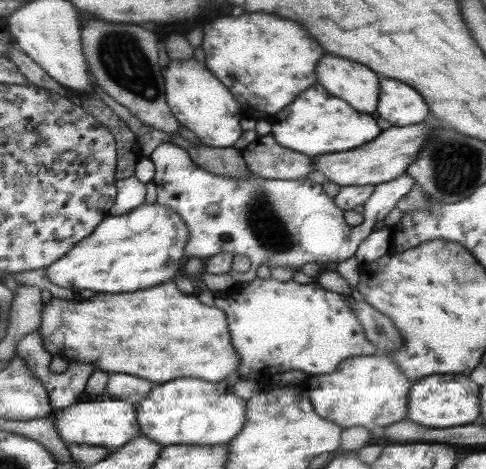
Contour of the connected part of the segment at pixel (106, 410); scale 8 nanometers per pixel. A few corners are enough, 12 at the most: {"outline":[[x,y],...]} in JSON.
{"outline":[[124,400],[54,410],[66,444],[115,451],[140,432]]}

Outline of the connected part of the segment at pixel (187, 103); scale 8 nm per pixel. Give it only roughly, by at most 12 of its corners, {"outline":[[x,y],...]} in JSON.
{"outline":[[195,58],[164,68],[172,114],[232,148],[242,108]]}

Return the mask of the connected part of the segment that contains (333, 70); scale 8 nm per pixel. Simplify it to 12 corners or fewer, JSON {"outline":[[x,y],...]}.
{"outline":[[324,56],[320,86],[372,115],[378,76],[352,60]]}

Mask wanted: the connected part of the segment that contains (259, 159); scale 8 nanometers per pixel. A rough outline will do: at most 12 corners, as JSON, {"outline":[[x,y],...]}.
{"outline":[[258,136],[242,150],[259,178],[310,178],[312,158]]}

